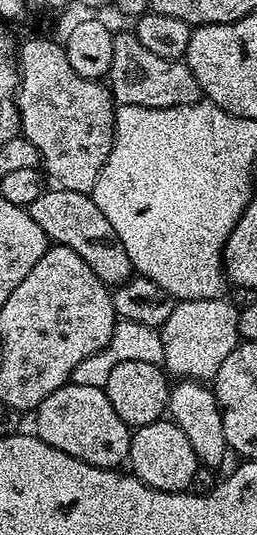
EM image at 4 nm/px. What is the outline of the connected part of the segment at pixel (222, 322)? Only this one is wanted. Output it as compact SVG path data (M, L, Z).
M225 298L212 300L184 300L175 302L171 315L160 327L164 343L165 370L183 380L213 380L220 364L228 359L240 343L238 336L238 309Z

